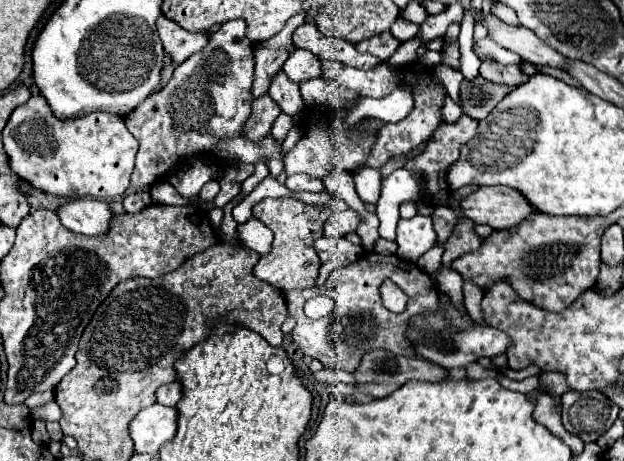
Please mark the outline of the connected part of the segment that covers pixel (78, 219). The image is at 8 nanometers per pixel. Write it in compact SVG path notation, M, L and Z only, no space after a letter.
M78 198L78 200L66 202L56 210L56 214L68 230L86 234L86 236L104 234L112 218L108 204L92 198Z

